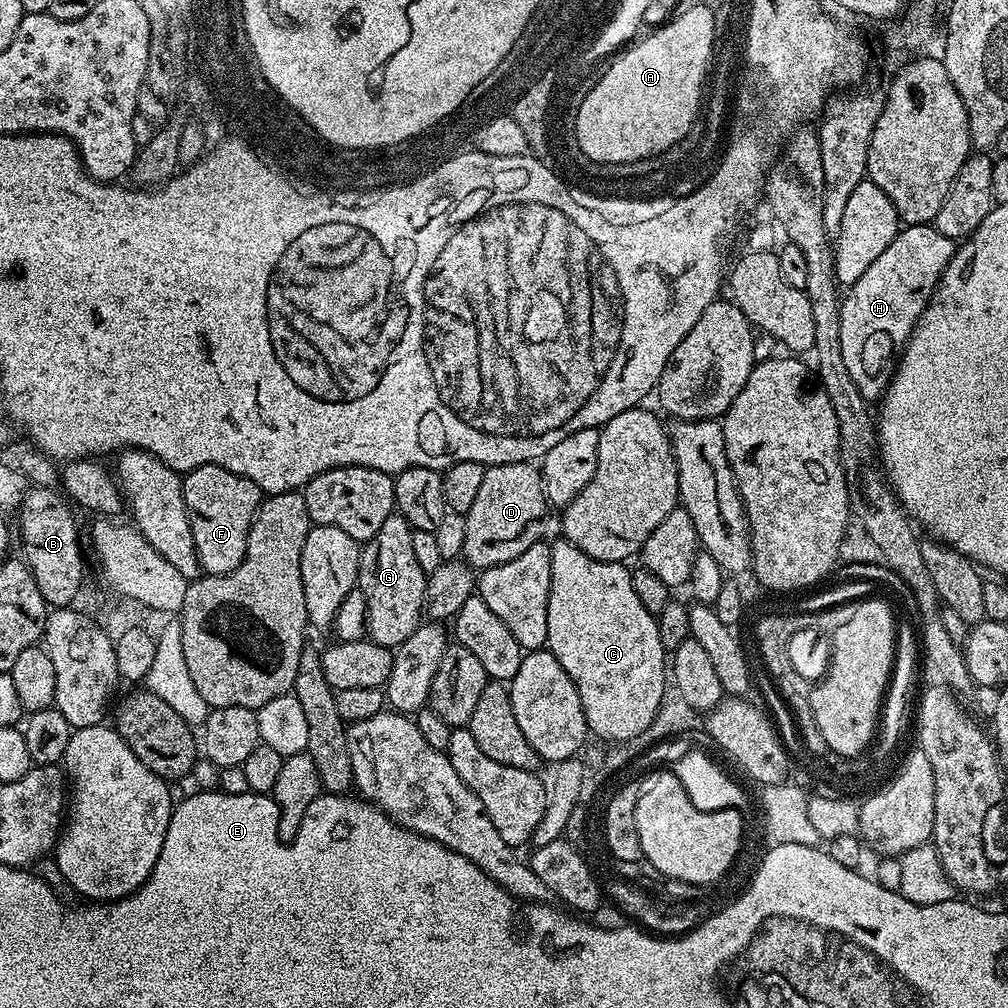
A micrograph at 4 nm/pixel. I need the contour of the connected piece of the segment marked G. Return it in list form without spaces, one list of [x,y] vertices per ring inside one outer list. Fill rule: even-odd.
[[[393,514],[382,522],[378,534],[374,534],[361,547],[360,565],[356,583],[366,598],[368,619],[367,639],[383,648],[397,649],[414,630],[419,628],[424,616],[424,595],[428,577],[418,566],[410,542],[413,529],[403,516]]]

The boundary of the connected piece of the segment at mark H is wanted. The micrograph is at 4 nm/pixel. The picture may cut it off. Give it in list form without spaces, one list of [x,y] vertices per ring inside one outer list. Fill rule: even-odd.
[[[932,224],[901,227],[894,242],[890,242],[890,246],[874,258],[866,274],[847,289],[840,306],[840,341],[848,354],[852,354],[856,344],[864,347],[856,356],[854,372],[859,377],[857,384],[865,400],[879,401],[892,381],[904,345],[912,337],[913,322],[926,310],[957,247],[957,241],[946,238],[946,234],[938,234]]]

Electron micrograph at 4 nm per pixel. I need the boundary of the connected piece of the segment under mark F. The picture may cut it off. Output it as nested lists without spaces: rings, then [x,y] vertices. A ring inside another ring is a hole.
[[[217,464],[198,466],[183,477],[184,501],[198,550],[198,562],[207,575],[230,574],[246,554],[252,519],[260,509],[262,493],[250,478],[234,474]]]

